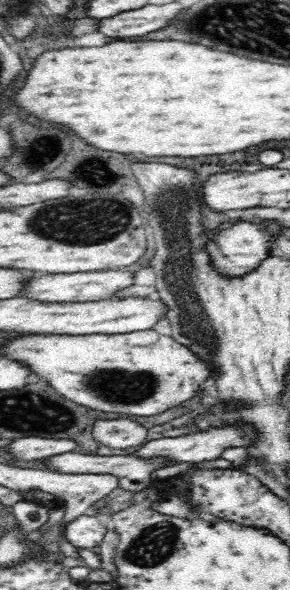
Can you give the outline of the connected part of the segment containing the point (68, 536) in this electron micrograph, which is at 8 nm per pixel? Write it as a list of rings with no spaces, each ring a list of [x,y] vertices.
[[[82,515],[69,522],[60,536],[74,547],[82,550],[91,549],[98,546],[106,533],[106,527],[100,523],[98,517],[91,515]]]

